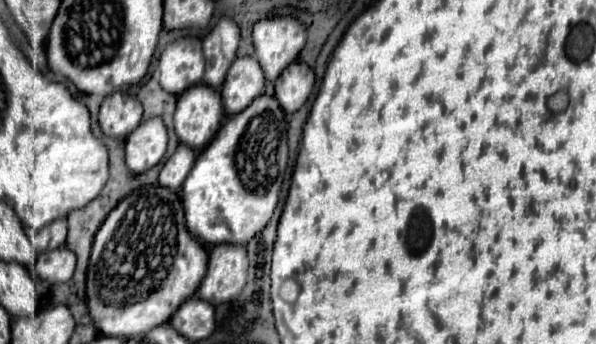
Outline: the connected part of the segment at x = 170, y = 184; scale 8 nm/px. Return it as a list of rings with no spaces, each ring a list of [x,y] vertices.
[[[184,144],[176,148],[176,152],[168,158],[164,168],[160,170],[160,184],[168,190],[178,192],[182,188],[182,182],[186,180],[186,174],[190,172],[190,166],[194,166],[196,152]]]

